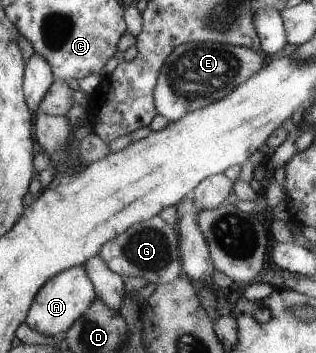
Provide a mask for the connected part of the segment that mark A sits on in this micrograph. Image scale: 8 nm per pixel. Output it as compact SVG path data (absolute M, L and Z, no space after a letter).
M84 265L65 270L51 278L51 281L48 281L37 294L30 314L27 316L26 324L45 336L65 337L71 326L74 326L75 322L78 322L79 318L82 318L83 314L90 309L91 304L98 298L97 294Z

